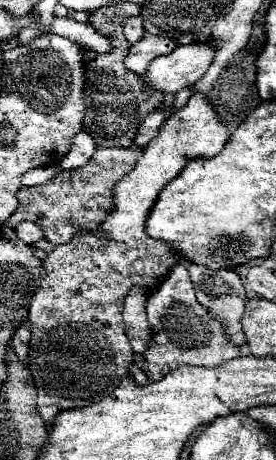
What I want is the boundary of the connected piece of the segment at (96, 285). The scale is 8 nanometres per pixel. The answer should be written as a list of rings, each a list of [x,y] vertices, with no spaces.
[[[191,97],[183,109],[175,111],[161,125],[157,137],[143,149],[143,155],[137,161],[135,169],[115,185],[113,209],[99,225],[99,229],[93,233],[77,233],[71,241],[57,245],[43,261],[47,275],[41,279],[41,287],[33,295],[29,307],[31,351],[27,357],[27,365],[37,387],[37,409],[47,427],[53,425],[57,413],[65,409],[85,407],[93,399],[109,395],[113,391],[113,385],[131,375],[135,353],[131,349],[131,343],[127,341],[121,319],[125,297],[131,287],[141,287],[145,295],[153,295],[179,261],[179,253],[169,241],[159,241],[147,235],[145,221],[149,217],[149,211],[155,207],[161,189],[169,181],[173,181],[191,159],[201,155],[217,155],[227,141],[229,131],[225,129],[225,125],[221,125],[221,121],[217,121],[217,115],[213,113],[213,107],[209,107],[207,99]]]

